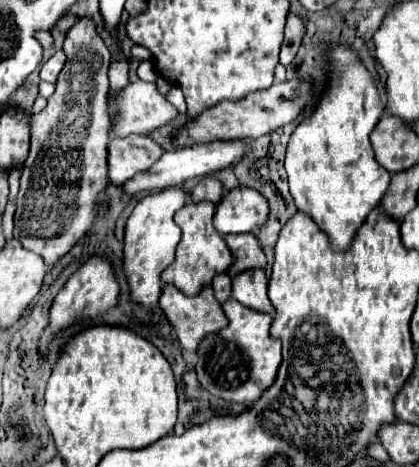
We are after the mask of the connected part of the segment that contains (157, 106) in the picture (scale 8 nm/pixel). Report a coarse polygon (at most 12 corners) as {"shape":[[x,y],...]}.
{"shape":[[130,83],[108,99],[112,133],[148,133],[178,111],[156,83]]}

